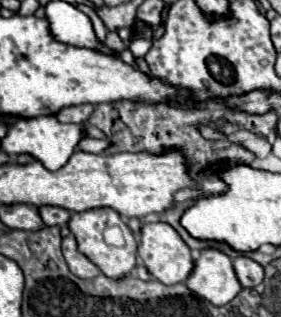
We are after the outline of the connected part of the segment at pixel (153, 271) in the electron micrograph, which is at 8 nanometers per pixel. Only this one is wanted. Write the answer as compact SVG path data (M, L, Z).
M148 223L142 227L138 255L150 275L164 285L184 283L194 269L190 247L168 223Z

